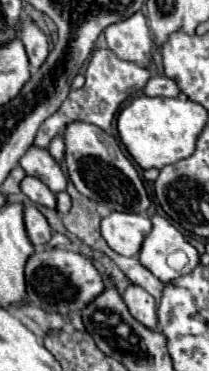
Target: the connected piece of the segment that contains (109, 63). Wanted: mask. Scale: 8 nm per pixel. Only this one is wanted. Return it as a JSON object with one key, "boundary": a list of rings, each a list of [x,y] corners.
{"boundary":[[[98,48],[92,52],[92,58],[88,62],[86,68],[86,84],[80,90],[72,90],[68,94],[68,98],[62,102],[62,106],[58,108],[58,112],[54,112],[38,130],[34,146],[38,148],[48,148],[50,140],[58,134],[62,134],[66,122],[74,122],[74,120],[82,120],[82,122],[90,122],[96,124],[102,130],[110,130],[110,124],[118,112],[118,108],[134,94],[140,94],[142,88],[146,86],[146,82],[152,76],[150,68],[138,66],[136,62],[126,62],[120,60],[110,48]]]}

